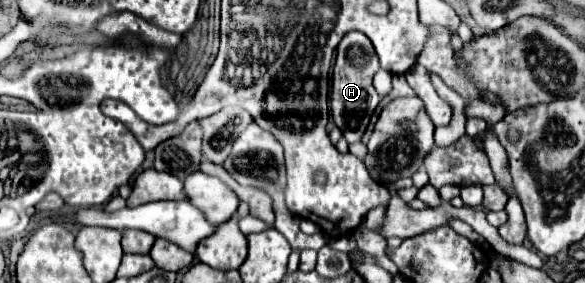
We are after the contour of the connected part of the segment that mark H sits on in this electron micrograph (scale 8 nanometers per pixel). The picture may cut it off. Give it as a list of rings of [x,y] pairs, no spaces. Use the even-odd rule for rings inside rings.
[[[349,32],[337,46],[337,58],[333,66],[333,80],[331,80],[331,94],[329,94],[329,110],[343,132],[345,140],[357,142],[361,140],[363,132],[367,130],[369,118],[375,112],[381,96],[373,88],[373,76],[379,70],[379,60],[371,40],[363,32]]]

